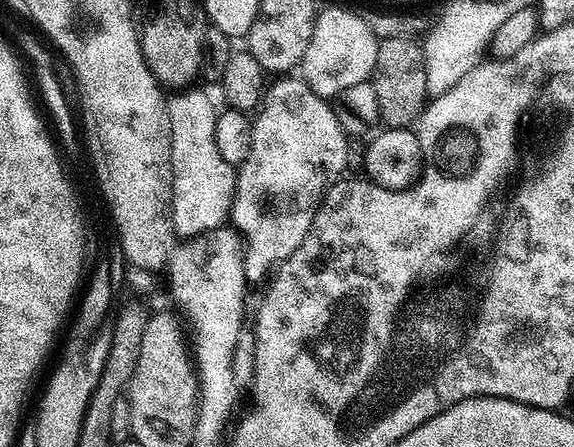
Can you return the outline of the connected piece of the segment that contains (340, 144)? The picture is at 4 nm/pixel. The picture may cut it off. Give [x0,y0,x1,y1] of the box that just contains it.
[231,74,351,282]

